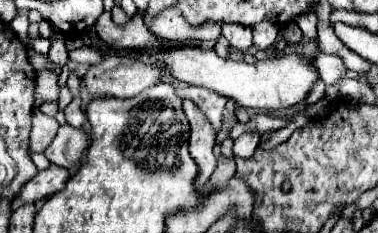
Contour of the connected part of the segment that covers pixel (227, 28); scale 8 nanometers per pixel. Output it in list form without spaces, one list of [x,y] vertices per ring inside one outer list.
[[[224,23],[222,25],[222,37],[226,37],[230,47],[238,49],[238,51],[248,51],[254,45],[252,27],[244,27],[240,23]]]

